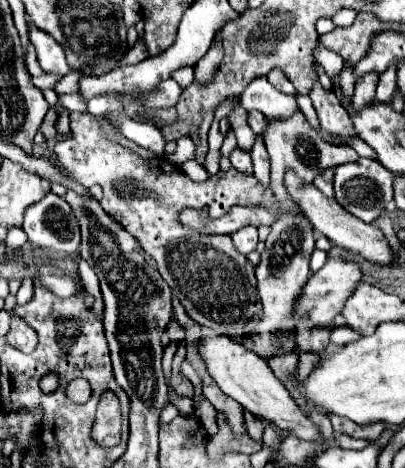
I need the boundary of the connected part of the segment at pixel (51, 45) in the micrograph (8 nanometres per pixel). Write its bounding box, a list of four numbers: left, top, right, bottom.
[31,26,69,76]

